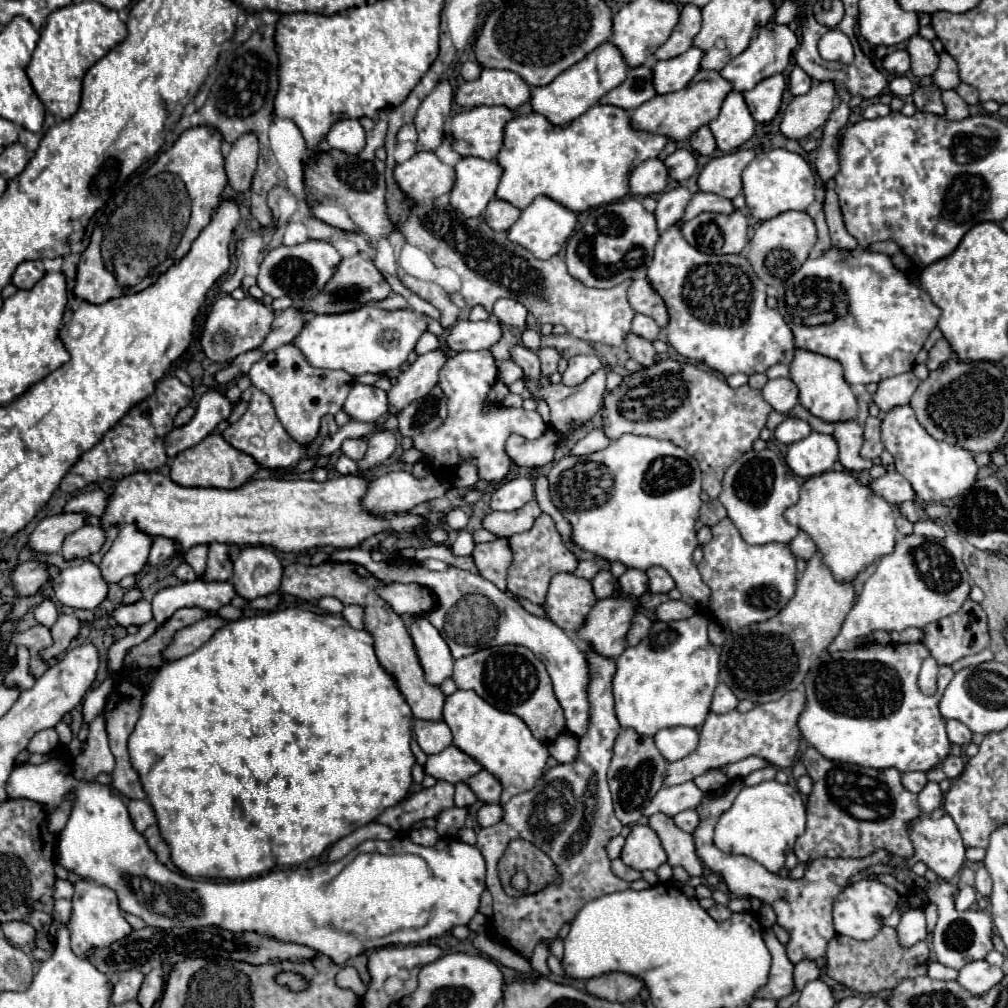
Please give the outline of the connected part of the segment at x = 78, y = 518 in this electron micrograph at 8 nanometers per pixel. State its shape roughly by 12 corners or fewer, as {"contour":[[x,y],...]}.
{"contour":[[85,514],[43,518],[29,536],[35,554],[59,552]]}

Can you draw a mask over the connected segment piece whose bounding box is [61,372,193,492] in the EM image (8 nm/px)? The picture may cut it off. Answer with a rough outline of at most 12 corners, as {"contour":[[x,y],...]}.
{"contour":[[167,372],[67,470],[63,492],[165,464],[193,388]]}

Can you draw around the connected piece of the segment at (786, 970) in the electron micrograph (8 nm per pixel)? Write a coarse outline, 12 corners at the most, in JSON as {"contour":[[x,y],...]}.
{"contour":[[771,928],[763,932],[773,964],[755,996],[779,1000],[793,992],[793,964]]}

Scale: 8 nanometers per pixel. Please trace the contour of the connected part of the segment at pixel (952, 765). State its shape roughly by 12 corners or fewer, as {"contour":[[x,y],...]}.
{"contour":[[959,756],[943,760],[947,778],[957,778],[963,772],[963,760]]}

